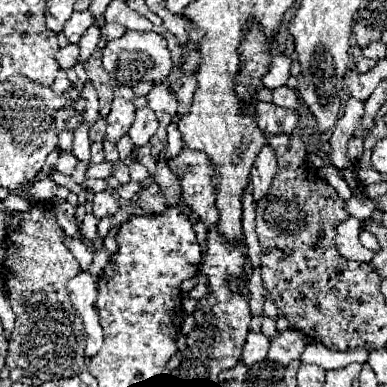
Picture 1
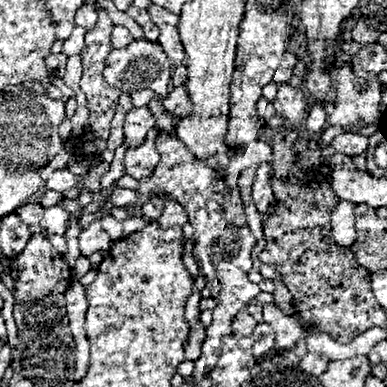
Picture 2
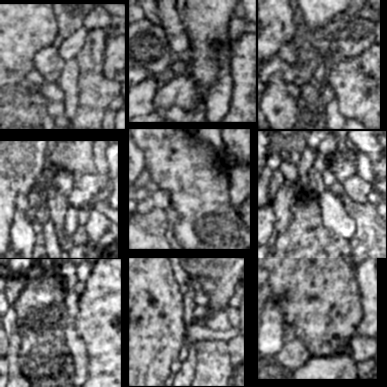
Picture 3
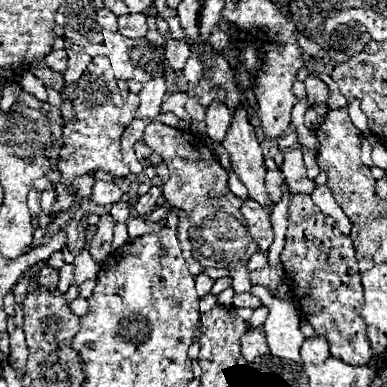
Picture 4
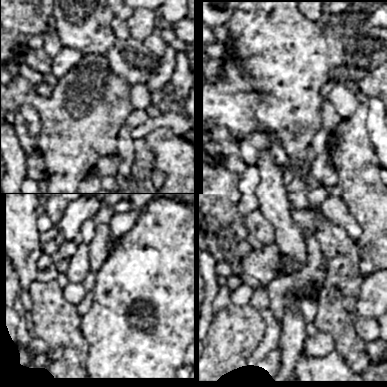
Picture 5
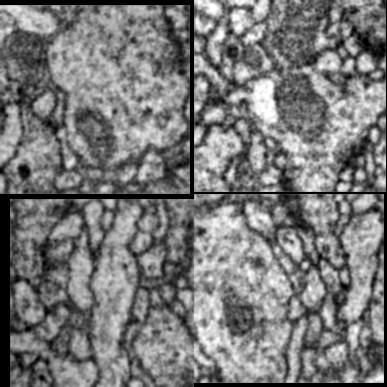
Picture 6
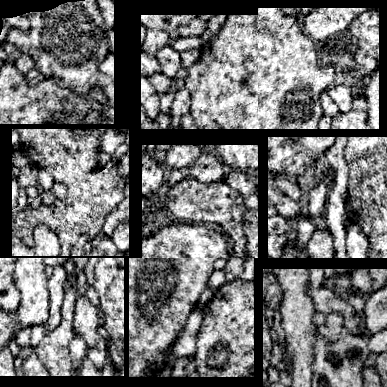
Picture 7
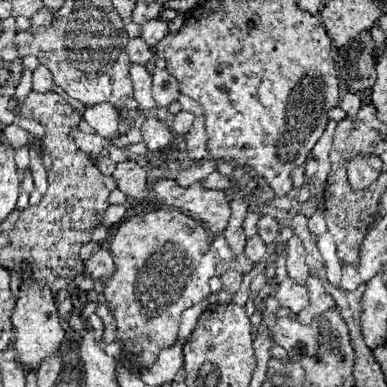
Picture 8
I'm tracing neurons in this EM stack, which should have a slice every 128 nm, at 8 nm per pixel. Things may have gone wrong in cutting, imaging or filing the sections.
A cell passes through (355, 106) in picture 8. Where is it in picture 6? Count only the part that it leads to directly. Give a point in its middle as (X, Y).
(43, 105)

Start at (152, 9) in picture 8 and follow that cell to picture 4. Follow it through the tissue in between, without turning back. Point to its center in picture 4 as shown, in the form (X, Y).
(133, 27)

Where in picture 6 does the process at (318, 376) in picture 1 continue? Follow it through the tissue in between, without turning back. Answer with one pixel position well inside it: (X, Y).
(78, 348)

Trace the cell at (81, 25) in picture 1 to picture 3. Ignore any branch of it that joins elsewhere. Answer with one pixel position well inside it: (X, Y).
(72, 48)

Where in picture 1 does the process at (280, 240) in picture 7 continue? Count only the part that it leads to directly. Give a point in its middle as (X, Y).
(264, 170)

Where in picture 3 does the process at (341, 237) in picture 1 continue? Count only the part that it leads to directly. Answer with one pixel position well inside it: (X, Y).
(334, 214)

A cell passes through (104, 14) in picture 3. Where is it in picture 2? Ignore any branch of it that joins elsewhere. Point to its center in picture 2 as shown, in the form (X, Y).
(86, 17)

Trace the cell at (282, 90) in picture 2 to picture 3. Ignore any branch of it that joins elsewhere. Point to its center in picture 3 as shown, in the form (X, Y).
(280, 109)

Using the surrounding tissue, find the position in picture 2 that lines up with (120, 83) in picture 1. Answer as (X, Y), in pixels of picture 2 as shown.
(117, 91)

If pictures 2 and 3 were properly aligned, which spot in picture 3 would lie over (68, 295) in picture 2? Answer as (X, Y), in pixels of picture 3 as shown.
(66, 295)

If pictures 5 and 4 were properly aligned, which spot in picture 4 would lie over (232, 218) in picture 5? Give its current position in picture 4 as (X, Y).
(228, 219)

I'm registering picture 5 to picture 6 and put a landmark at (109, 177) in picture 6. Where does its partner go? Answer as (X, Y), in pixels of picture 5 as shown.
(282, 174)

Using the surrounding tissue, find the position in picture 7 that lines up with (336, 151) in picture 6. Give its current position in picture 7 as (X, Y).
(47, 154)

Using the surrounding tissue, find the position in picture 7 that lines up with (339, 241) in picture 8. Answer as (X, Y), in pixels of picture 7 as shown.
(368, 247)

